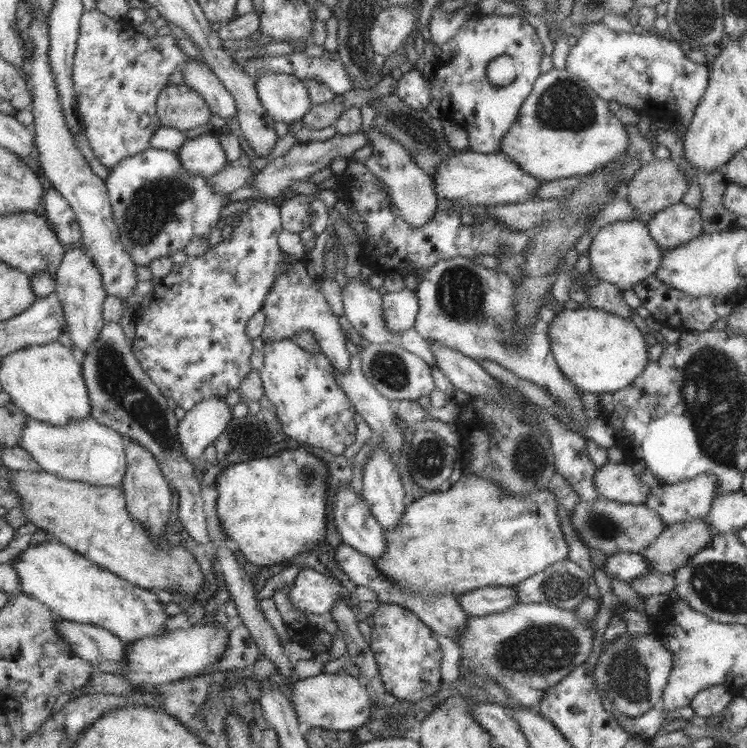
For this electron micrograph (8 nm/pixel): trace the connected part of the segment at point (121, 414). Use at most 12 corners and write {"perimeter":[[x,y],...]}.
{"perimeter":[[106,322],[80,359],[91,417],[144,446],[179,494],[180,521],[208,520],[178,418]]}

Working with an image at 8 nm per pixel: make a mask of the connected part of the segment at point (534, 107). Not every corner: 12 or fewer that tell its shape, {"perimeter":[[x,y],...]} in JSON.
{"perimeter":[[538,76],[498,151],[548,182],[626,156],[584,80]]}

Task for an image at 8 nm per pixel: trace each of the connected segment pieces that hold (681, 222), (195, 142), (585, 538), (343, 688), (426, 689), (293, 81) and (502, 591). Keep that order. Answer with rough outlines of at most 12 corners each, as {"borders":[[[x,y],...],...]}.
{"borders":[[[680,201],[651,215],[652,239],[665,250],[703,232],[700,211]],[[215,130],[186,138],[177,153],[195,176],[231,164]],[[581,501],[570,518],[588,548],[640,553],[667,527],[644,503]],[[358,677],[298,680],[289,700],[303,727],[356,730],[370,720]],[[374,610],[370,649],[386,691],[428,700],[442,650],[414,612]],[[264,72],[254,85],[275,121],[315,107],[305,81]],[[482,587],[458,595],[472,617],[520,603],[516,587]]]}

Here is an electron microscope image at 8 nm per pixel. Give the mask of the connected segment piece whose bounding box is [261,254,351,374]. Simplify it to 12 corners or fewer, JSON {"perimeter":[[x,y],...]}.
{"perimeter":[[290,254],[262,304],[263,342],[310,329],[339,374],[347,340],[306,264]]}

